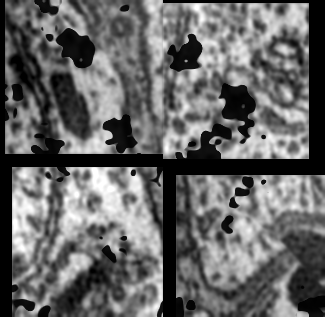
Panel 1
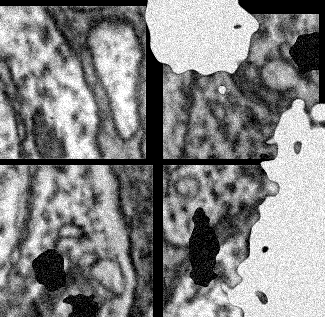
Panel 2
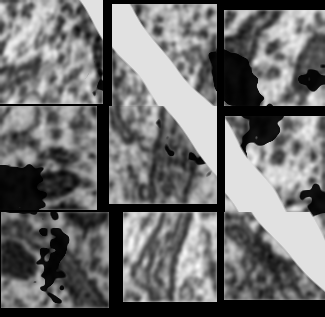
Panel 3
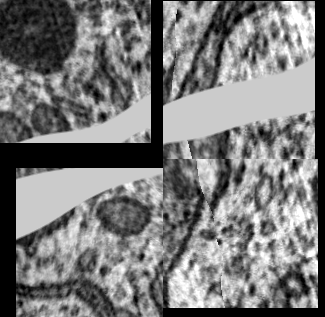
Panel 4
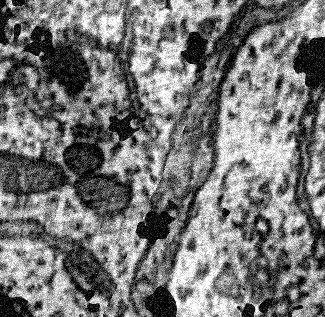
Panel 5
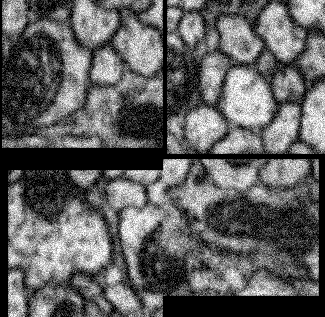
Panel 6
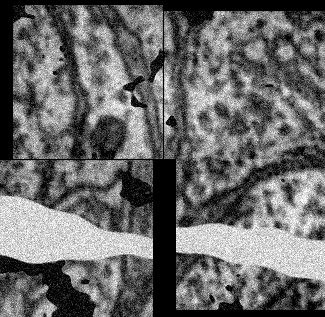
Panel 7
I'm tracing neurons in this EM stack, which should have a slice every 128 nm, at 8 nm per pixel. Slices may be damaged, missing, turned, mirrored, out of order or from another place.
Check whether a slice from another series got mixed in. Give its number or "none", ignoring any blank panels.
6

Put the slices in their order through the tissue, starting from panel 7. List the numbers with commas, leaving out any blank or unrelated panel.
7, 2, 1, 3, 5, 4

